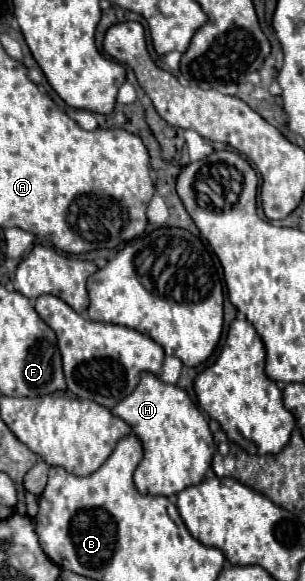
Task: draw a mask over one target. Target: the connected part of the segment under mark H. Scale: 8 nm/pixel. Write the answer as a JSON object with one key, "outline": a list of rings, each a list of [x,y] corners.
{"outline":[[[142,373],[138,387],[122,399],[112,413],[124,419],[144,447],[144,457],[134,471],[136,489],[142,495],[174,497],[190,485],[198,485],[210,469],[216,451],[208,421],[184,389],[168,385],[152,373]]]}

